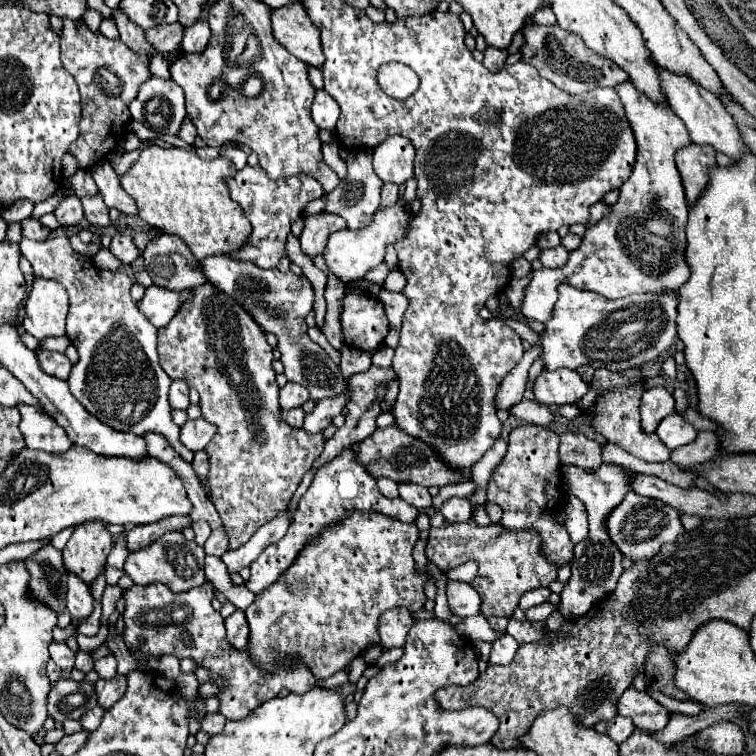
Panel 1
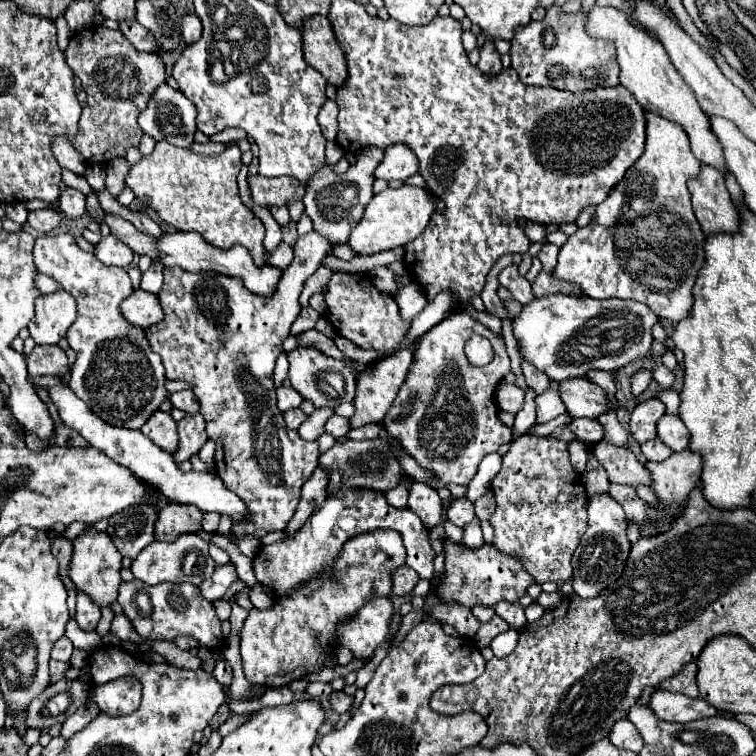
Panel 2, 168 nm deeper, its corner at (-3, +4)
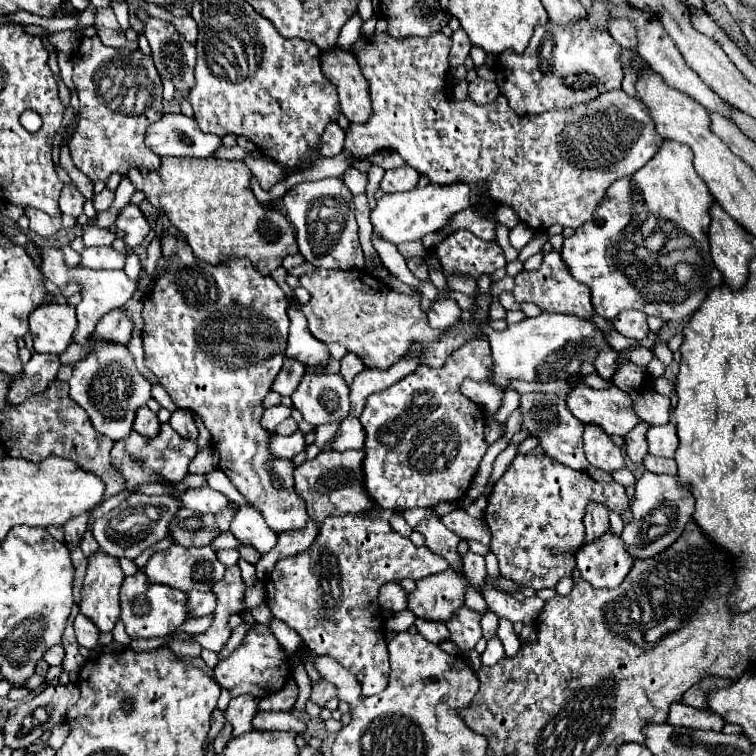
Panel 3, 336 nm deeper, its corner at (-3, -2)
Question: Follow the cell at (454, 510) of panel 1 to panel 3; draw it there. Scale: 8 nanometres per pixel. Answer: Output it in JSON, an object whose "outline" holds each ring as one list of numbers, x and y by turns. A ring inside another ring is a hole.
{"outline":[[457,508,451,514,441,516,441,522,463,540,477,540,487,546,491,542,491,532,489,532,489,526,485,524,485,520,471,518,463,508]]}

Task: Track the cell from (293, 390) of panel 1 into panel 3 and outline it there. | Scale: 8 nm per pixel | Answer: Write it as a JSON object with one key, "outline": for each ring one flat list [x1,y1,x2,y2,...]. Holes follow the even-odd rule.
{"outline":[[273,406,273,408,267,408,265,412,263,412,263,416,261,416,261,426,267,430,267,432,275,432,275,426,281,422,281,420,285,420,285,418,289,418,291,416,291,408,285,408,285,406]]}

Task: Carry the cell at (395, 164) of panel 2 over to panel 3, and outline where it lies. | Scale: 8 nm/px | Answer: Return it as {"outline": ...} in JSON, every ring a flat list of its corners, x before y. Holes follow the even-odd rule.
{"outline":[[403,166,403,168,395,168,395,170,387,170,379,188,385,192,385,194,391,194,391,192,407,192,411,188,417,186,417,180,419,180,419,172,413,170,411,166]]}

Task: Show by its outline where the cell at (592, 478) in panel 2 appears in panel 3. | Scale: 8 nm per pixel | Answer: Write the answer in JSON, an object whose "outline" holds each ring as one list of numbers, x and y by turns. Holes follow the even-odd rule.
{"outline":[[589,504,585,514,585,544,599,540,609,530,609,514,607,508,601,508,601,504]]}

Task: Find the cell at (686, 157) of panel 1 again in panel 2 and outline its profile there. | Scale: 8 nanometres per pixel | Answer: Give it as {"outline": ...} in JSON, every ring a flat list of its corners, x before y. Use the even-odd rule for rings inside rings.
{"outline":[[701,164,697,178,687,182,691,192,691,204,705,234,735,232,739,226,739,214,725,188,723,174,707,164]]}

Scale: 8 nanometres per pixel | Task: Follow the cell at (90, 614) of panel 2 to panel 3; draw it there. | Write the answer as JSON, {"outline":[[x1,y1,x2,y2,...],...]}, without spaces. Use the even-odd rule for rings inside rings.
{"outline":[[77,614,73,626,75,626,75,638,77,638,79,646,83,646,83,648,93,648,93,646,97,644,99,632,97,632,97,626,95,626,91,620,87,620,85,616]]}

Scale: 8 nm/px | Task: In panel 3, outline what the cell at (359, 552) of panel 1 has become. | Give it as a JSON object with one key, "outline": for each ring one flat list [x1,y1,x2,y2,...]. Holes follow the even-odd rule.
{"outline":[[255,624,243,642,225,658,221,660,215,670,213,678,219,686,227,688,231,692,231,698,237,698,241,694,249,694,253,698,265,698,269,694,279,692,285,686,285,680,291,676,293,668,289,664,287,654,283,654,283,648,277,644,277,638,267,626]]}

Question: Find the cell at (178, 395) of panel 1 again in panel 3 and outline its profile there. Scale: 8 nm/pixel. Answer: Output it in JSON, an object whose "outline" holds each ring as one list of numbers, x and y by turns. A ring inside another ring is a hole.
{"outline":[[177,410,177,412,173,412,169,424,171,424,171,428,179,436,183,436,187,440,197,440,197,436,199,436,199,430,197,430,197,426,195,426,189,410]]}

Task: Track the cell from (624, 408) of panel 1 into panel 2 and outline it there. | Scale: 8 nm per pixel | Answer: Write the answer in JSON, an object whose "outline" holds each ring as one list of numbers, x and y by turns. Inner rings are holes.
{"outline":[[653,438,653,440,647,440,641,444,641,450,645,454,647,460,651,462,663,462,665,458,669,458,673,454,673,450,669,450,669,446,665,446,659,438]]}

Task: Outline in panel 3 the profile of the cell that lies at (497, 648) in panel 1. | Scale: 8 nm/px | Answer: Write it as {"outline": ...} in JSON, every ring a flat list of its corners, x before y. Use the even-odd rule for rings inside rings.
{"outline":[[495,636,495,638,491,638,491,640,487,642,485,652,481,654,481,662,483,662,485,666,493,666,493,664,497,664,503,656,505,656,503,644,501,644,501,640]]}

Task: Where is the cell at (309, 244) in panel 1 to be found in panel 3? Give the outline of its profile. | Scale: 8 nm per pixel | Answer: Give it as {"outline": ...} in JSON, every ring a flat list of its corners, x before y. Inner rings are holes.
{"outline":[[163,236,163,254,165,254,165,258,169,258,169,268,153,282,151,292,143,300,143,312,141,312,143,320,145,320,141,336,143,336,143,350,145,350,147,368,155,374,157,382,167,390,167,394,171,396,171,400,179,408,195,410,203,418,203,424,211,432,213,446,221,454,219,468,229,476,233,486,249,500,249,504,263,514,263,518,269,524,269,528,275,530,275,532,303,530,307,526,309,516,307,516,307,510,305,510,305,502,293,492,293,464,291,464,291,460,273,460,273,464,265,464,265,448,267,448,267,442,269,442,271,434,265,432,265,428,261,428,261,424,259,424,259,418,261,418,261,412,263,412,261,400,271,390,271,384,273,384,275,376,279,374,279,370,283,366,283,350,287,346,289,316,287,316,287,296,285,296,285,292,277,286,277,282,271,276,257,274,255,268,251,268,249,260,235,258,235,260,227,260,227,262,219,262,219,264,207,264,207,262,201,262,199,258,195,258,195,254,191,252,191,248,189,248,189,244,185,240,175,238,175,236]]}

